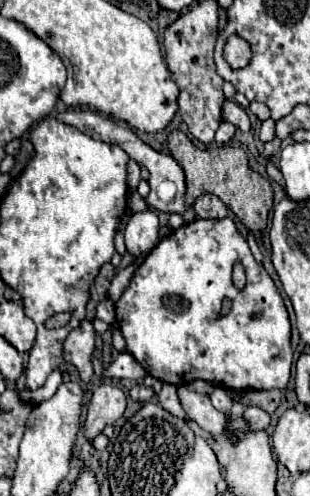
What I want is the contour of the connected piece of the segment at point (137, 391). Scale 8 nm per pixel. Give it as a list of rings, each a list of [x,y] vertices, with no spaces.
[[[135,384],[129,394],[131,394],[133,400],[141,400],[141,402],[147,402],[147,400],[151,400],[155,396],[155,392],[151,388],[143,386],[143,384]]]

